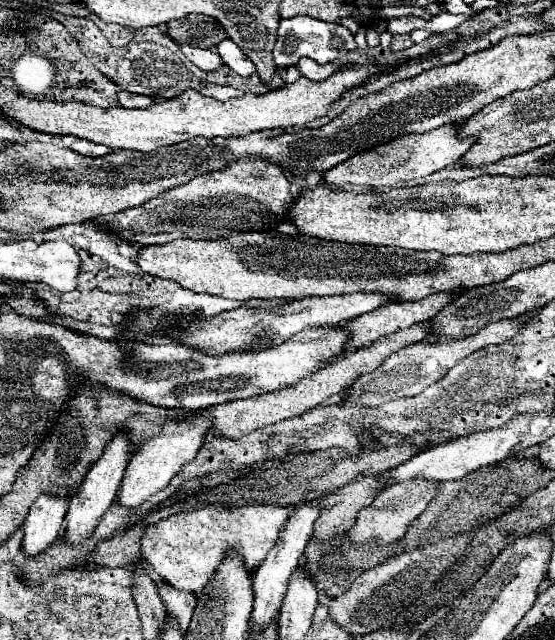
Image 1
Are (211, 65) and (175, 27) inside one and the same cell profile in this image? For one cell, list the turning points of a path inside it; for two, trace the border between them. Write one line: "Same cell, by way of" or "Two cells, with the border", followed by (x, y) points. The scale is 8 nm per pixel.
Two cells, with the border (182, 45), (192, 43), (193, 45), (201, 47), (201, 49), (215, 49)

